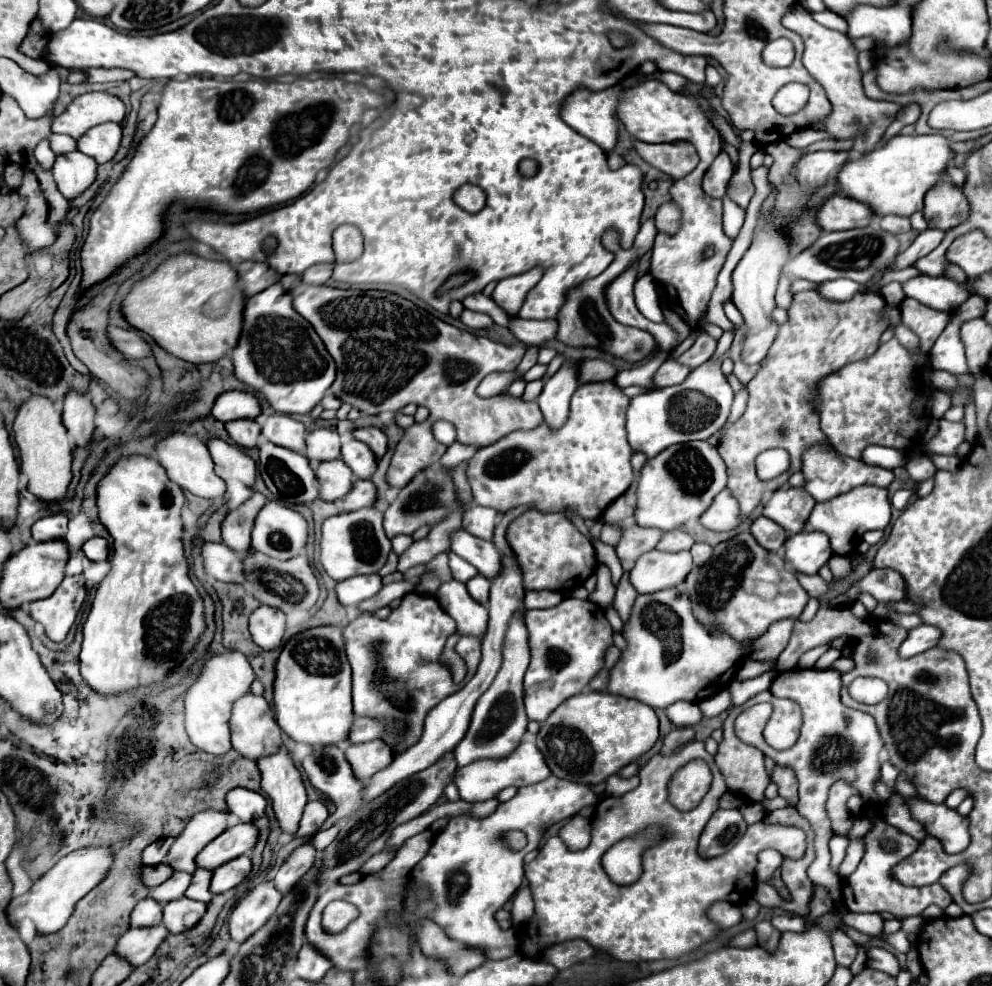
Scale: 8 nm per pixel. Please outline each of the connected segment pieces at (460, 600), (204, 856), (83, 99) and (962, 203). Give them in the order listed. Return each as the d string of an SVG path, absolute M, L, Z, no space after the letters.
M442 583L436 591L436 599L442 609L456 621L458 637L484 637L484 629L488 629L488 609L470 597L464 583Z
M238 823L228 827L220 837L210 841L196 857L196 865L204 869L216 869L230 859L236 859L250 851L256 843L258 829L252 823Z
M106 91L84 93L76 97L68 105L68 109L54 119L52 131L80 139L88 129L112 121L112 117L126 117L126 105L120 97Z
M944 179L940 185L928 189L922 213L932 229L948 231L968 217L968 201L960 187Z

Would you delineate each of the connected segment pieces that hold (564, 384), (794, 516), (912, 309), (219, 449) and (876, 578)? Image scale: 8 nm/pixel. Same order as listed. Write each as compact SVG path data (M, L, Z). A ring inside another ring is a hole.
M580 361L564 363L544 385L544 391L538 397L544 421L552 427L560 427L568 417L570 397L580 385Z
M780 487L772 493L768 503L764 505L762 515L776 521L790 535L794 535L804 529L804 523L806 523L814 505L816 505L816 501L812 501L812 497L804 489Z
M904 299L900 303L900 313L902 313L902 321L920 337L922 341L922 349L928 353L934 345L934 341L938 339L938 335L944 331L950 315L930 309L918 301L910 301Z
M220 439L208 441L208 451L216 465L216 475L224 481L240 481L246 487L256 483L256 463L236 445L230 445Z
M870 569L870 573L866 577L862 577L860 581L852 583L852 587L846 591L850 599L856 599L856 595L860 591L866 591L870 595L874 595L874 599L878 601L878 607L874 609L876 617L886 617L890 611L884 607L884 601L902 601L906 599L906 591L904 591L904 579L892 571L892 569Z

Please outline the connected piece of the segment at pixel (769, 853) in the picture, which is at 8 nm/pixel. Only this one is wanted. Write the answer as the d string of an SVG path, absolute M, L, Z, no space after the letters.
M766 849L758 853L758 865L756 865L756 879L758 881L768 881L772 873L782 865L782 855L774 849Z

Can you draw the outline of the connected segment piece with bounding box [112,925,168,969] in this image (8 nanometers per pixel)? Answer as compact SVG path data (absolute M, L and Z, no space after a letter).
M156 925L148 929L128 929L118 939L112 953L120 953L120 957L128 959L128 965L136 969L154 955L156 947L166 939L166 935L168 931L164 925Z

